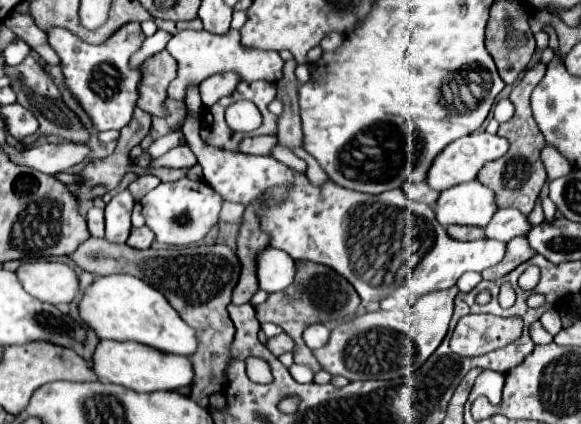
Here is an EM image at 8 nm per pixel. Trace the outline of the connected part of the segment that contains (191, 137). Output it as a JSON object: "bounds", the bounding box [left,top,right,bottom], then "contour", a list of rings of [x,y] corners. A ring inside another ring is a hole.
{"bounds":[183,114,507,300],"contour":[[[189,114],[183,134],[203,168],[205,182],[225,200],[243,206],[261,196],[271,198],[271,208],[259,212],[263,230],[271,234],[271,246],[287,252],[293,260],[327,264],[355,286],[361,300],[367,300],[365,296],[381,300],[391,294],[393,286],[407,286],[415,296],[431,290],[447,290],[461,274],[469,270],[483,272],[501,262],[507,252],[505,244],[493,238],[475,242],[449,238],[437,222],[433,208],[411,202],[401,188],[377,196],[345,190],[335,182],[325,182],[317,188],[307,176],[291,170],[273,156],[253,156],[207,146],[199,138],[197,120]]]}

